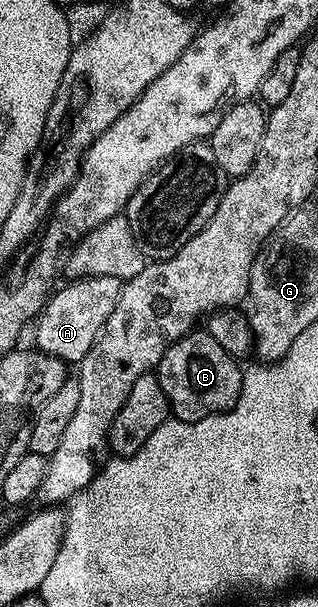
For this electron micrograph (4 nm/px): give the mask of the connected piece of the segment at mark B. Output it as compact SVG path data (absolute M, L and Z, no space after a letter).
M194 329L166 349L157 362L155 374L159 385L163 385L172 418L194 423L210 413L232 409L241 392L243 367L215 337L203 329Z

